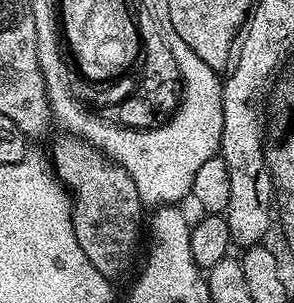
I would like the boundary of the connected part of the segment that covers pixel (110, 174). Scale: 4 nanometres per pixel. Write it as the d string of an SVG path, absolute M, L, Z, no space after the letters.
M63 135L51 145L51 157L49 164L56 177L59 178L64 189L69 191L71 199L71 222L73 223L73 235L77 235L77 243L81 251L87 256L87 261L101 271L101 275L108 279L116 279L122 273L131 269L135 261L135 248L139 245L139 232L145 229L145 206L141 195L137 191L137 185L119 165L112 163L95 146L87 141L82 141L76 135Z

